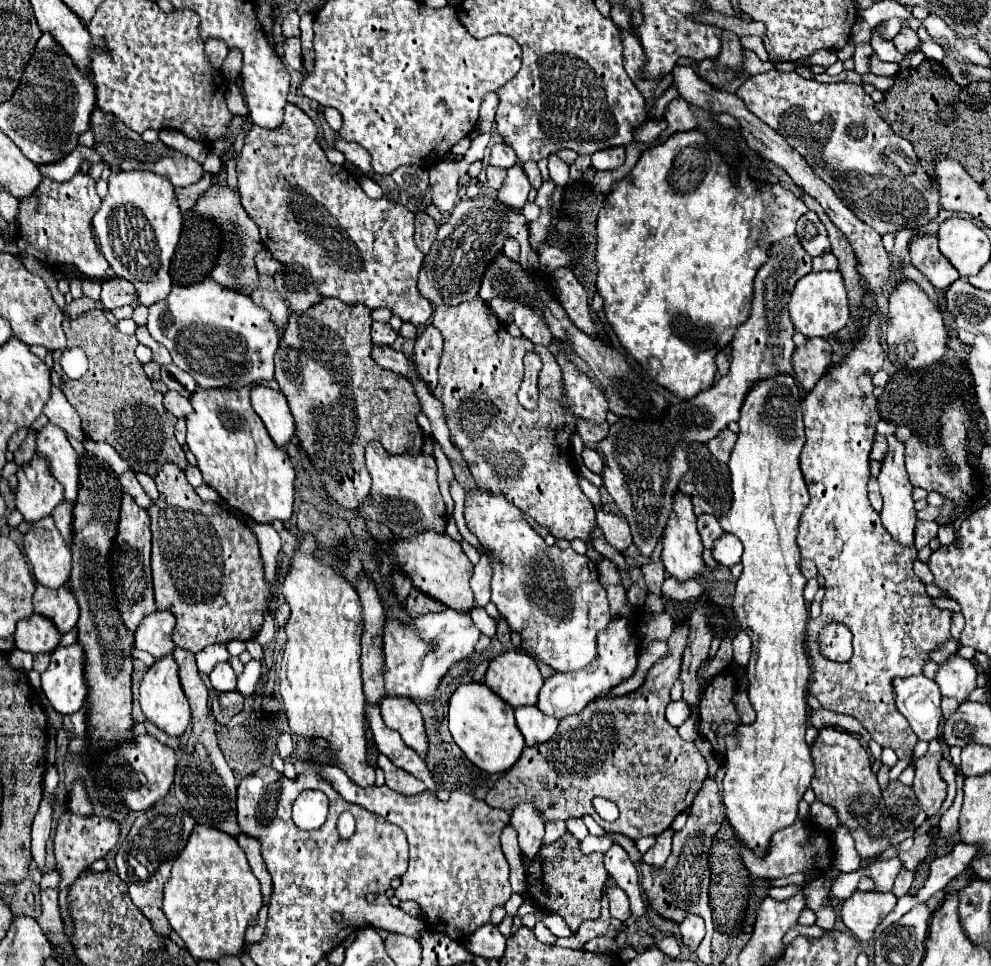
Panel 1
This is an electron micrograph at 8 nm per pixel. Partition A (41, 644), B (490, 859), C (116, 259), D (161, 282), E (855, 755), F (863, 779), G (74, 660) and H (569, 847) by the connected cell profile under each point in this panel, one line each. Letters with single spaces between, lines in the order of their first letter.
A
B
C D
E F
G
H

